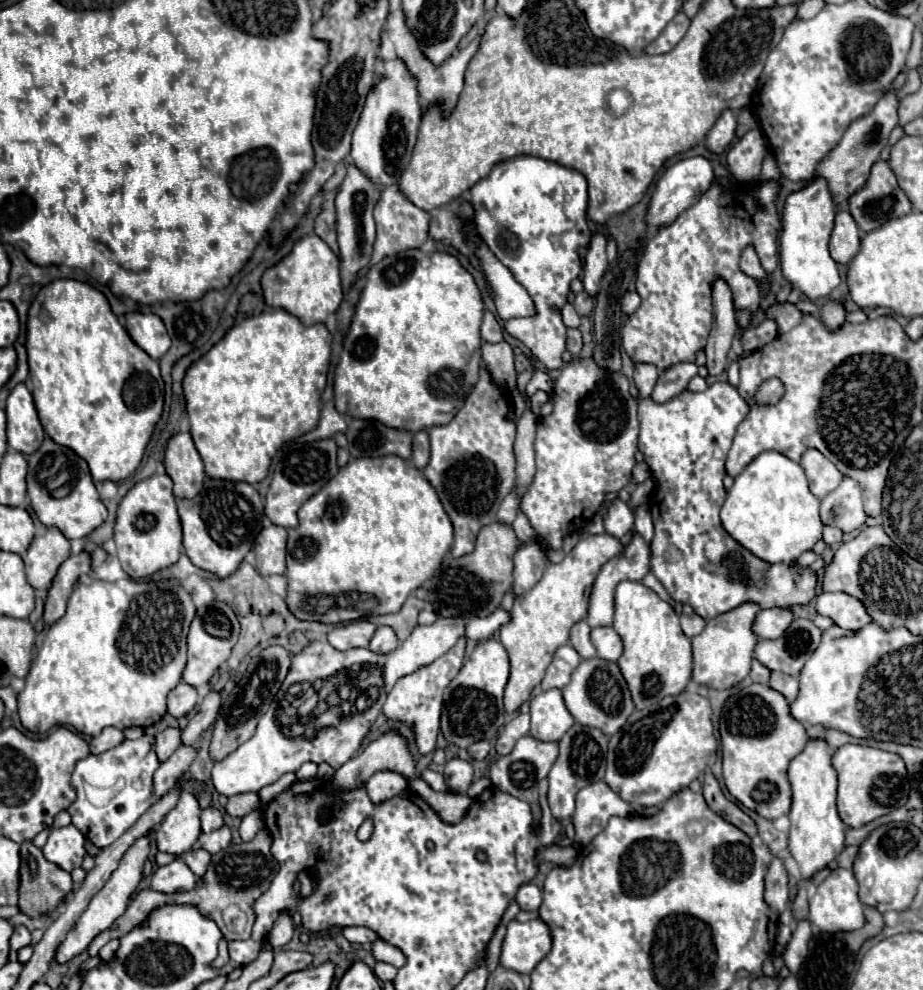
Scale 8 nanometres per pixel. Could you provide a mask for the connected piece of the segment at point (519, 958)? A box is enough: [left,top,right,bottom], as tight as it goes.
[501,919,551,973]

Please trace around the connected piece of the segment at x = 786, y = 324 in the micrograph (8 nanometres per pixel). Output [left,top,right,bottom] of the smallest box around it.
[767,303,803,334]

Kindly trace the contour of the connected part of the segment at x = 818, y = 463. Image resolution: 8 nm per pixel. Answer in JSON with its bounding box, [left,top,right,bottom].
[799,449,843,499]

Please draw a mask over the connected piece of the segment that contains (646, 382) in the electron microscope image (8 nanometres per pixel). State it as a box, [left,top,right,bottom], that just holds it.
[635,363,659,397]

